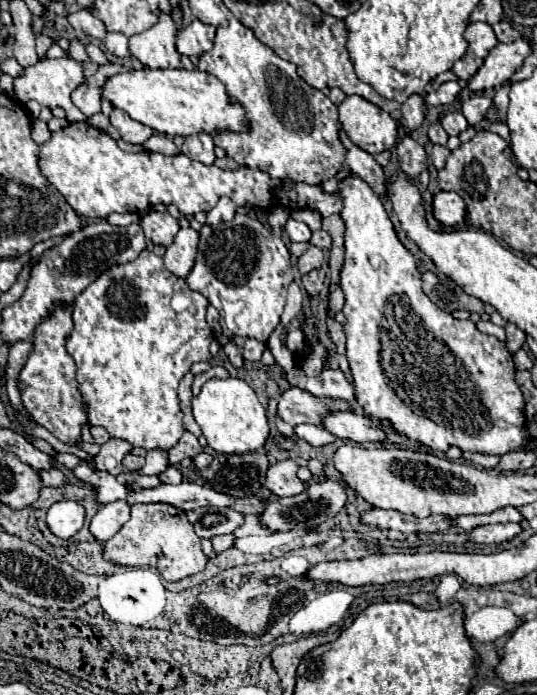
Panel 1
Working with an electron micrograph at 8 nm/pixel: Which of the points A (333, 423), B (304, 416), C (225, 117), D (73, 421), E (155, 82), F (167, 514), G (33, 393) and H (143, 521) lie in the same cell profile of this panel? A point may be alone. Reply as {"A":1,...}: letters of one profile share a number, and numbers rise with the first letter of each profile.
{"A":1,"B":2,"C":3,"D":4,"E":3,"F":5,"G":4,"H":5}

